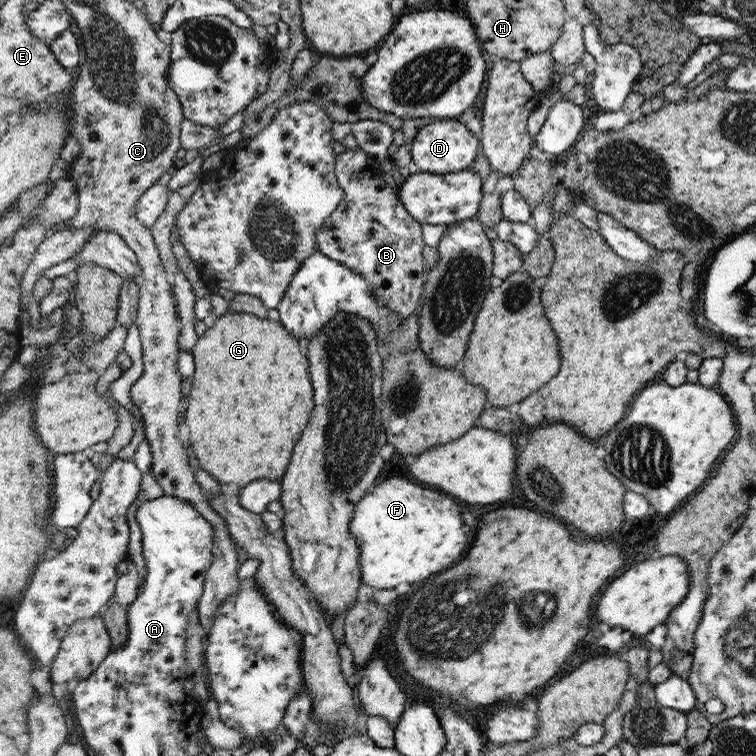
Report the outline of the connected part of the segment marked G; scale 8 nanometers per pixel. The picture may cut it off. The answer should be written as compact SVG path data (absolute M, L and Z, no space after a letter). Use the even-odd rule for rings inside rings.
M228 312L209 324L209 329L201 336L192 351L196 357L198 372L196 372L196 382L194 382L192 396L188 396L190 398L190 408L188 408L188 402L186 402L184 417L185 422L190 424L190 428L192 428L192 442L194 442L198 458L202 460L202 466L222 484L233 483L238 485L240 489L248 483L258 480L258 478L270 478L270 480L280 481L287 472L291 462L292 450L294 450L298 438L302 436L302 432L307 428L306 424L310 420L310 412L313 412L315 404L314 400L312 400L314 384L310 382L310 365L308 364L307 356L300 352L299 341L290 335L290 332L283 327L280 321L260 318L249 313Z

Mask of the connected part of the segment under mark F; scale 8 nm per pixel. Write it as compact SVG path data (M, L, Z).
M400 478L378 484L356 508L356 520L352 520L352 537L360 540L360 572L364 572L364 584L376 590L396 588L402 582L422 582L430 574L450 568L466 546L464 524L460 520L460 506L432 490L424 490L417 482Z

